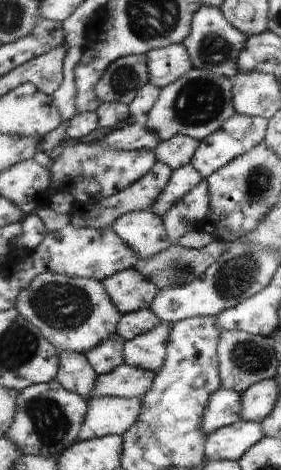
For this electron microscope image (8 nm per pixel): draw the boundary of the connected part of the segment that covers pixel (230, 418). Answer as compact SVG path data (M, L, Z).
M221 387L214 393L204 415L204 430L207 434L215 433L222 427L237 423L242 416L243 394Z

